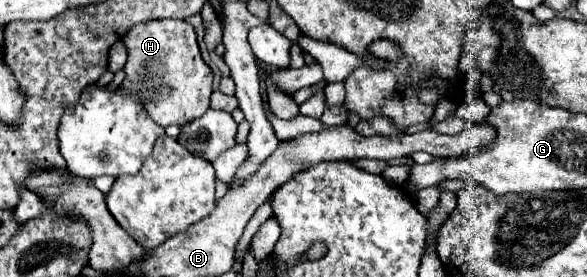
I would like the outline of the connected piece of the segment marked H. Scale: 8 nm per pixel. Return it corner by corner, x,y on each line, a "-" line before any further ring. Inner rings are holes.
151,20
133,26
125,36
123,44
127,48
127,64
125,64
125,92
133,94
133,90
141,96
147,114
159,126
185,126
205,110
209,110
209,96
213,84
213,72
203,62
195,30
185,20

